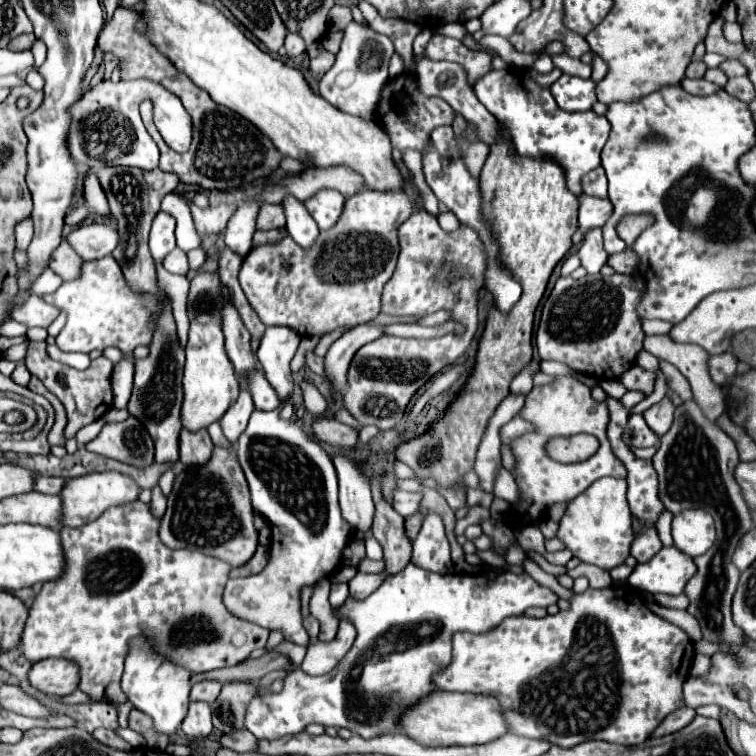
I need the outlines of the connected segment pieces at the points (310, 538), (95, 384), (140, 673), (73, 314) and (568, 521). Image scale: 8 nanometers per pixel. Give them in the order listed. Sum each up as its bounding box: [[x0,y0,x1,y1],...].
[[224,409,352,647],[26,343,112,439],[122,639,190,735],[52,255,160,353],[556,477,634,569]]

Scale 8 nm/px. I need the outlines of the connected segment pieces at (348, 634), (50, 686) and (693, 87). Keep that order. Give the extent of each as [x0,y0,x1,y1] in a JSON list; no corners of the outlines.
[[300,619,356,675],[28,657,80,697],[680,79,720,97]]

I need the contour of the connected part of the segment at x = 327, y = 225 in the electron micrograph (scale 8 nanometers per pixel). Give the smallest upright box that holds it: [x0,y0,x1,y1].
[306,189,346,231]

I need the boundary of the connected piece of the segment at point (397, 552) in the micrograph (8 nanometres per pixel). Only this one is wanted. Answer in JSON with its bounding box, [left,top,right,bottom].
[372,475,412,575]

